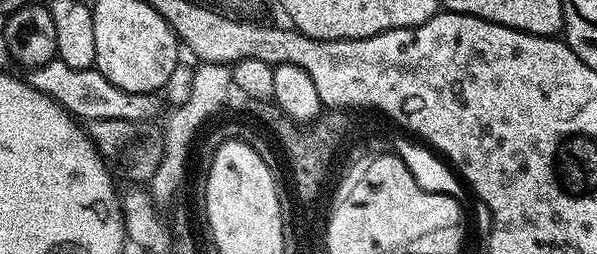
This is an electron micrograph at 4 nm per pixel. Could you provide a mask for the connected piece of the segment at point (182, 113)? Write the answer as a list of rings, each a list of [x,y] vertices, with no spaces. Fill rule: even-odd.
[[[198,63],[193,69],[195,79],[191,95],[187,102],[176,105],[173,113],[165,120],[165,128],[161,132],[161,157],[155,174],[147,182],[147,191],[153,198],[154,205],[169,206],[174,203],[177,191],[185,180],[185,167],[189,164],[189,147],[197,136],[197,131],[208,122],[212,116],[220,117],[225,112],[221,104],[237,104],[237,114],[241,111],[241,92],[235,86],[233,70],[227,64]]]

